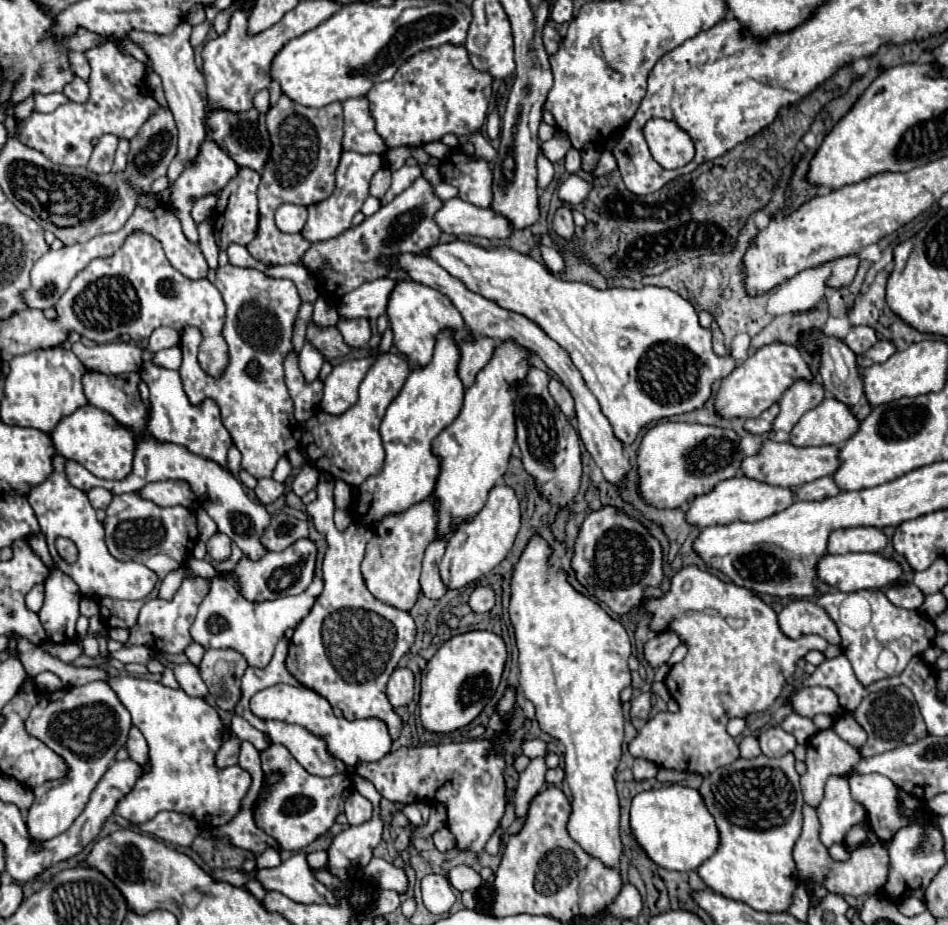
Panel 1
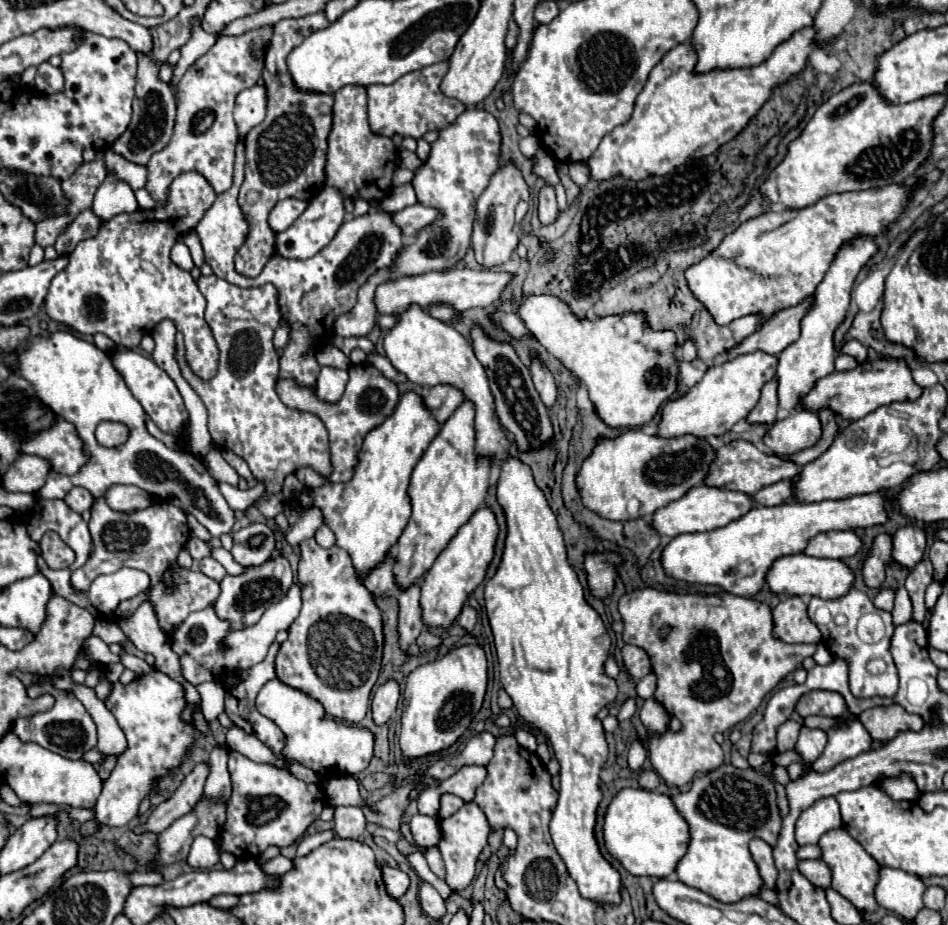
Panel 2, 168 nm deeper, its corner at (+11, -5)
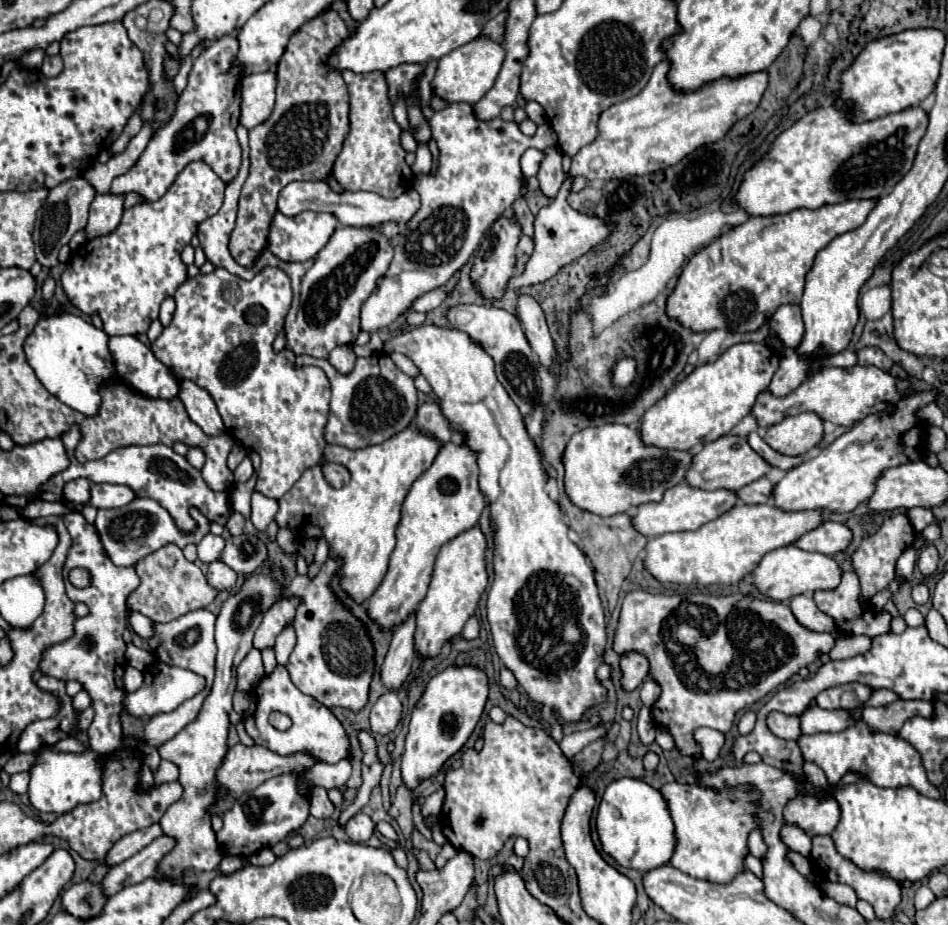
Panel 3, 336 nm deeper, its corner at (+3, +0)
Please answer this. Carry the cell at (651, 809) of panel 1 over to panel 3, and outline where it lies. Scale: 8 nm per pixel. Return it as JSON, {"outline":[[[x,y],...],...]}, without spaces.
{"outline":[[[624,777],[606,787],[596,817],[596,829],[602,849],[610,857],[614,857],[622,867],[642,873],[668,865],[672,851],[676,849],[676,833],[672,817],[668,815],[668,803],[658,789],[650,787],[642,779]]]}

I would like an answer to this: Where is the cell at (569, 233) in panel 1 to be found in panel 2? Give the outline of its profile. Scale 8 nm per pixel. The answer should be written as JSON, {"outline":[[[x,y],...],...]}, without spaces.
{"outline":[[[546,184],[542,186],[538,194],[538,212],[540,212],[540,222],[542,224],[552,224],[558,216],[558,206],[556,206],[556,196],[554,196],[554,186]]]}

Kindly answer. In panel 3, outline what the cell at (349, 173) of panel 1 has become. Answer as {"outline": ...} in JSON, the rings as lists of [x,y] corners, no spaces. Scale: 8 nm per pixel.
{"outline":[[[304,211],[294,217],[286,217],[282,213],[276,213],[276,217],[270,225],[268,251],[272,251],[282,261],[308,261],[328,243],[330,235],[334,233],[336,227],[338,227],[338,219],[332,213]]]}

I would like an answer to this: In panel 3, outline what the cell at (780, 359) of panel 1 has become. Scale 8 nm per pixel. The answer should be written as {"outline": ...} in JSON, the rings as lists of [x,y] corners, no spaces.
{"outline":[[[764,343],[732,345],[714,363],[696,367],[674,391],[646,411],[640,431],[642,441],[662,449],[694,449],[730,433],[752,411],[758,395],[768,389],[778,363],[778,351]]]}

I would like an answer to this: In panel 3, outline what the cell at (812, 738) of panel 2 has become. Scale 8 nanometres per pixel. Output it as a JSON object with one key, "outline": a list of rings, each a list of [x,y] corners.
{"outline":[[[812,705],[800,715],[802,721],[802,733],[804,735],[816,735],[816,733],[838,733],[850,727],[854,721],[850,719],[848,711],[826,711],[818,705]]]}

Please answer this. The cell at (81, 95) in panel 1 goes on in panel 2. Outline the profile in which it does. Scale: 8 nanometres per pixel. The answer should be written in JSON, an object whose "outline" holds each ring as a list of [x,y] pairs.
{"outline":[[[42,62],[38,66],[34,84],[40,92],[60,92],[60,88],[64,88],[64,78],[56,66],[52,66],[50,62]]]}

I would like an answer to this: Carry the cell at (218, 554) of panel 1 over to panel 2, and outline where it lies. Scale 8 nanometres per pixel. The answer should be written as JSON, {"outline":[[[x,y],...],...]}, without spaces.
{"outline":[[[210,556],[200,560],[200,572],[202,572],[202,574],[206,574],[208,578],[216,580],[216,582],[220,582],[220,580],[226,576],[226,570],[224,570],[224,566],[222,566],[220,562],[216,562],[214,558],[210,558]]]}

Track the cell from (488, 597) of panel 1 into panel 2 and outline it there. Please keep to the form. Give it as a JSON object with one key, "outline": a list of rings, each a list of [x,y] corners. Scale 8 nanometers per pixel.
{"outline":[[[464,606],[464,608],[462,608],[462,614],[460,614],[460,618],[458,618],[458,624],[460,624],[464,630],[472,632],[472,628],[474,628],[474,624],[476,624],[476,610],[470,608],[470,606]]]}

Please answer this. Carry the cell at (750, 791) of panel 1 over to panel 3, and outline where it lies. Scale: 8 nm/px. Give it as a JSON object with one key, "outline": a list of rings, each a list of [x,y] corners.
{"outline":[[[674,781],[666,783],[660,793],[668,801],[668,809],[676,825],[678,845],[670,859],[672,867],[680,869],[690,877],[710,883],[730,883],[740,871],[746,871],[746,841],[750,831],[760,827],[760,823],[756,821],[760,791],[756,791],[752,785],[714,789]]]}

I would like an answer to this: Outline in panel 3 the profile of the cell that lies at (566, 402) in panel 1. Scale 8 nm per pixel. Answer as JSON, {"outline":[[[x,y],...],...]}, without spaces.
{"outline":[[[520,295],[518,297],[518,315],[522,323],[522,331],[534,349],[534,353],[540,359],[540,365],[544,369],[552,369],[556,353],[554,353],[554,343],[546,327],[544,313],[540,305],[530,297],[530,295]]]}

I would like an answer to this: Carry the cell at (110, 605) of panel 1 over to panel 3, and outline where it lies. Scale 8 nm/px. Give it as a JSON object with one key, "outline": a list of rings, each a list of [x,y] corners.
{"outline":[[[140,497],[120,509],[98,509],[96,529],[110,561],[140,561],[144,559],[144,555],[150,555],[152,551],[158,551],[168,543],[176,543],[180,549],[188,543],[198,543],[208,533],[210,521],[196,507],[192,507],[192,517],[196,521],[194,533],[182,533],[174,525],[174,519],[168,515],[168,511],[160,507],[160,503],[148,497]]]}

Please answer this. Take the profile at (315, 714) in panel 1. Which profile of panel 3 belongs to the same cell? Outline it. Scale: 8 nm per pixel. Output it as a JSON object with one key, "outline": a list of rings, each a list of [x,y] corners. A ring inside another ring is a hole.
{"outline":[[[276,667],[272,675],[266,675],[258,687],[252,693],[252,701],[256,703],[256,731],[246,731],[258,745],[264,745],[270,751],[276,751],[278,755],[294,755],[304,753],[312,755],[316,761],[322,763],[338,763],[340,759],[352,759],[350,749],[350,737],[344,729],[344,725],[330,713],[328,707],[324,707],[320,701],[312,699],[310,695],[304,695],[296,685],[290,681],[290,675],[286,667]],[[272,711],[280,711],[292,719],[292,727],[288,731],[276,731],[269,723],[269,715]]]}

